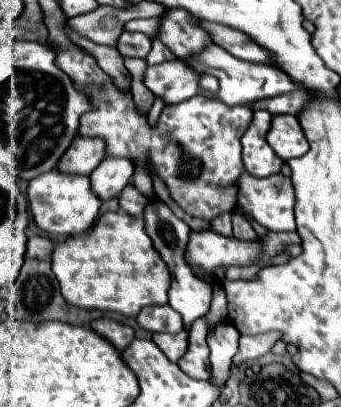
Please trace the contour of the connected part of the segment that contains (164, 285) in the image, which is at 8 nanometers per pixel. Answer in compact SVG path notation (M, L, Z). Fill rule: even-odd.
M106 212L98 218L96 226L82 236L72 236L60 242L52 256L52 270L60 282L62 296L78 306L78 308L94 308L94 310L110 310L134 318L144 306L164 304L168 302L170 288L170 272L162 262L160 254L154 250L150 236L144 230L144 220L134 218L124 212Z

